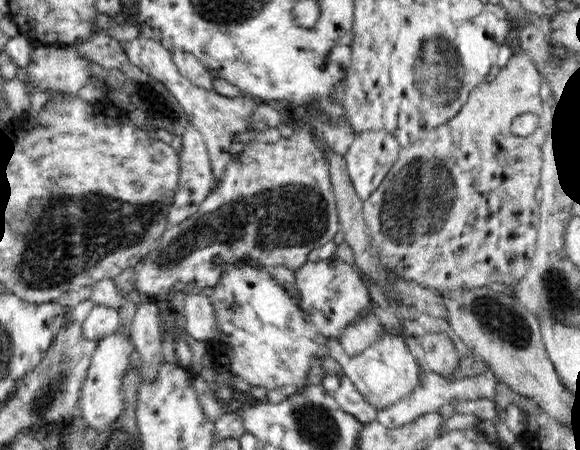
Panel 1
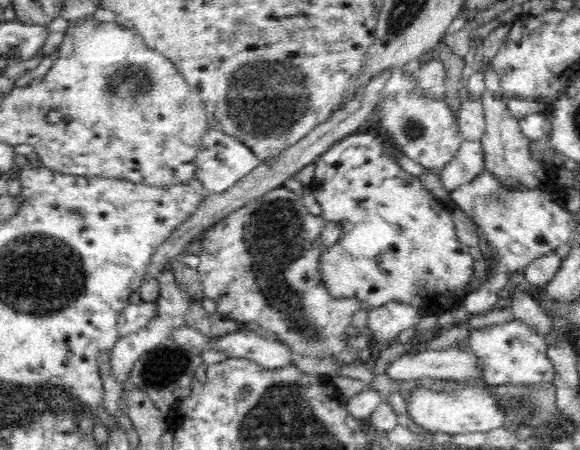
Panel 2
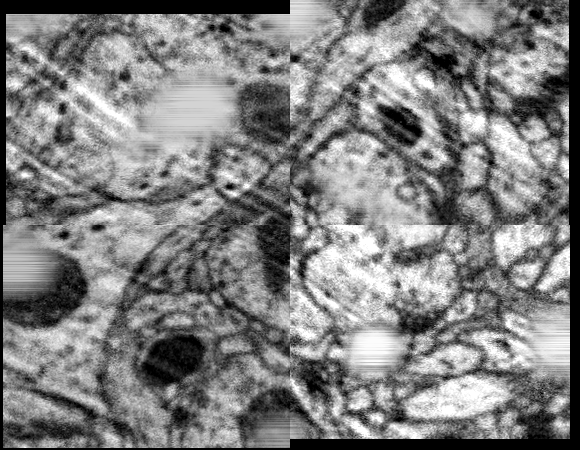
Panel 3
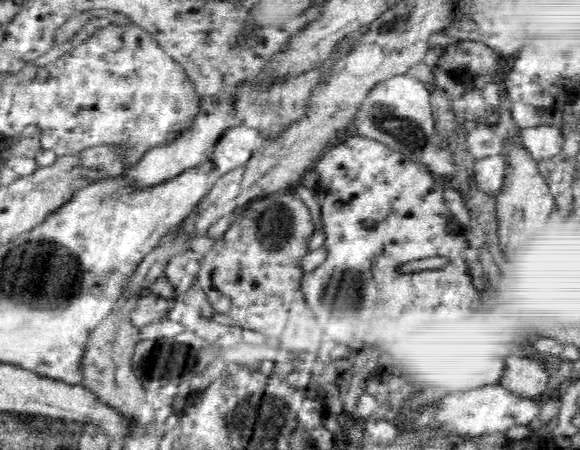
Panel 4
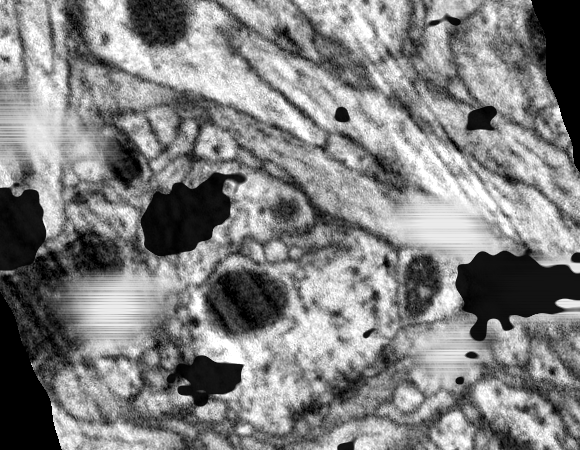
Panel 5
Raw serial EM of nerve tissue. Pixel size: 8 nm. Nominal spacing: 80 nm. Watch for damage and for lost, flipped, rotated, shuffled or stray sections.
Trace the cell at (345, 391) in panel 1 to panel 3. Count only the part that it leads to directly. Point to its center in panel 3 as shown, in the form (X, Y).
(475, 165)

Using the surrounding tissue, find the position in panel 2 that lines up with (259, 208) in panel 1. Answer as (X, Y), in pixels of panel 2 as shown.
(270, 269)

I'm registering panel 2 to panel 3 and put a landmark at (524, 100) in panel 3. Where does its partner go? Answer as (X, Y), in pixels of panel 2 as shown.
(524, 97)

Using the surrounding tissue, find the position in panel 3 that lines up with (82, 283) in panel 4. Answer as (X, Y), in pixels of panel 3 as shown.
(80, 293)

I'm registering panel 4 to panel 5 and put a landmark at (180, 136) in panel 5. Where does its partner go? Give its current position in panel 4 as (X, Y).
(169, 298)

